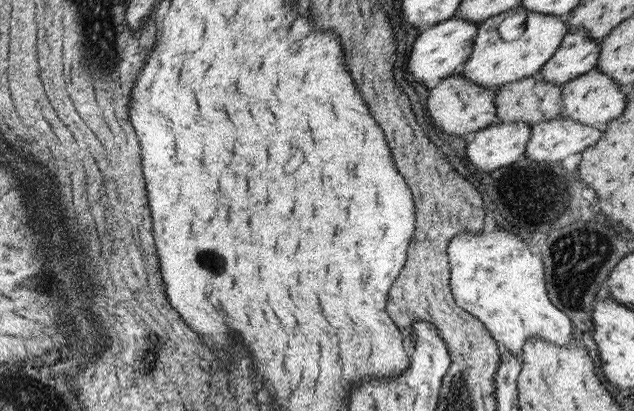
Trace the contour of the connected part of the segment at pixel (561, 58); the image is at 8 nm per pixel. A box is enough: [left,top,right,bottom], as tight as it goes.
[537,28,600,85]

